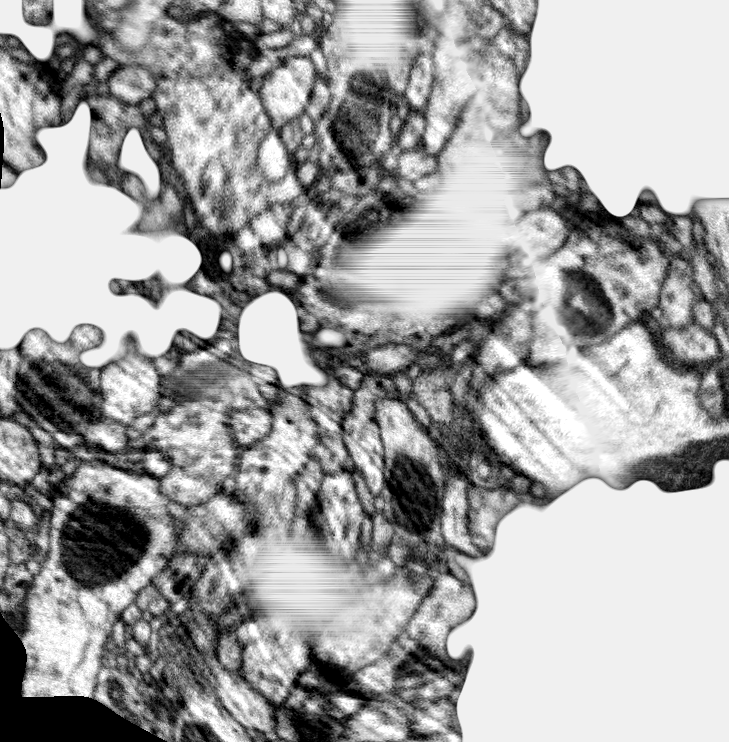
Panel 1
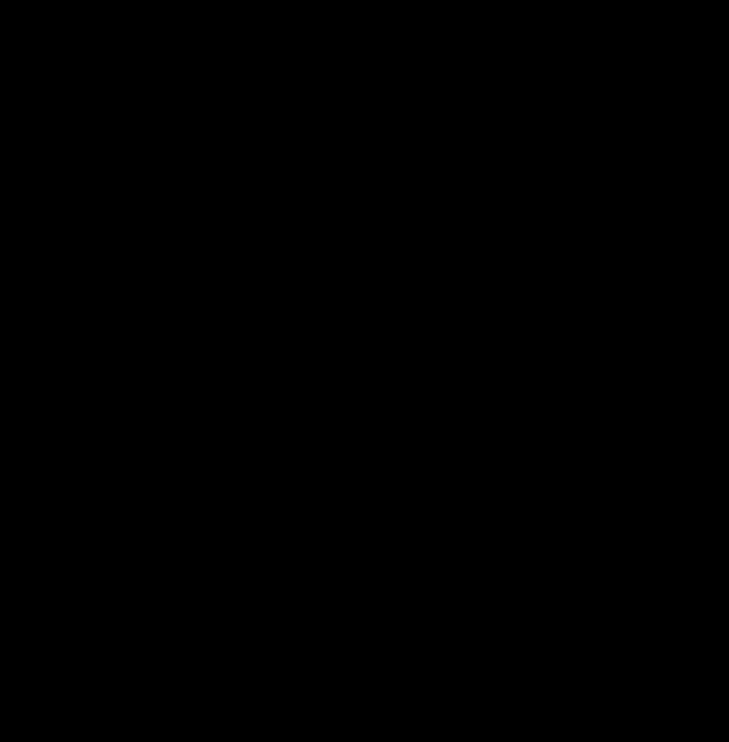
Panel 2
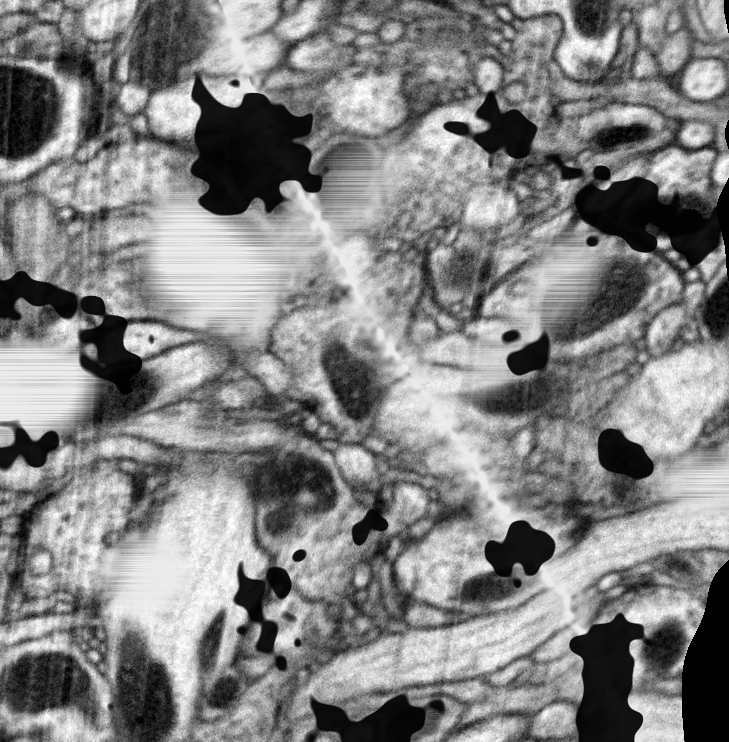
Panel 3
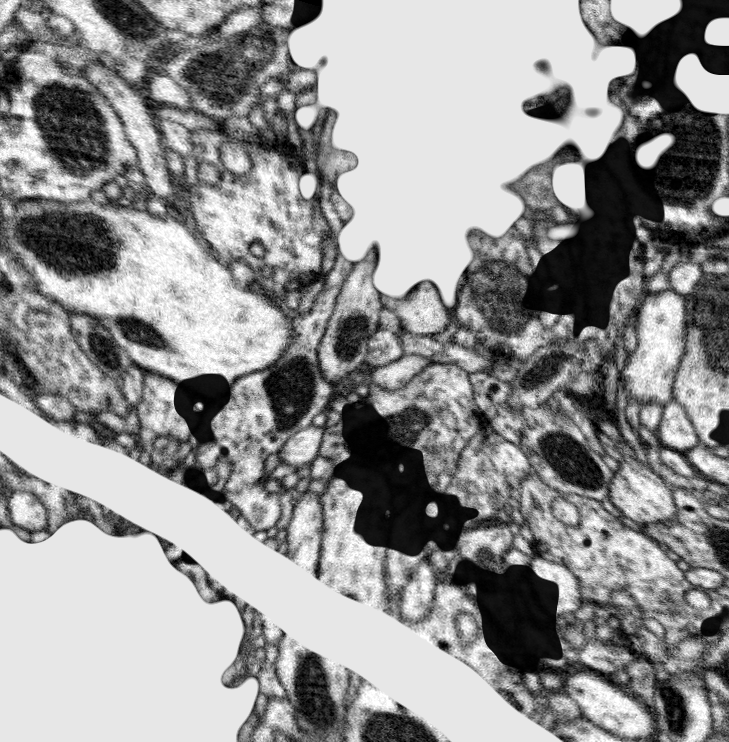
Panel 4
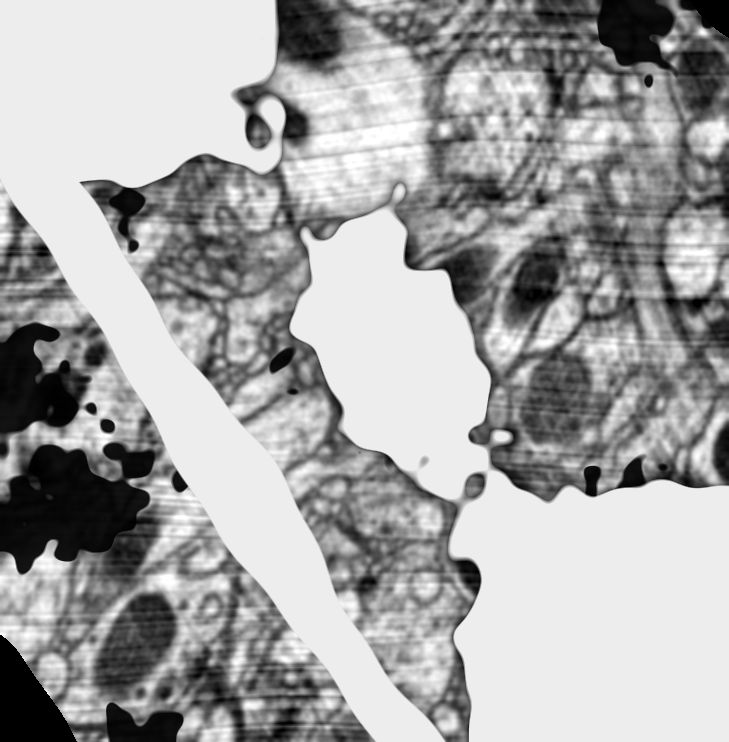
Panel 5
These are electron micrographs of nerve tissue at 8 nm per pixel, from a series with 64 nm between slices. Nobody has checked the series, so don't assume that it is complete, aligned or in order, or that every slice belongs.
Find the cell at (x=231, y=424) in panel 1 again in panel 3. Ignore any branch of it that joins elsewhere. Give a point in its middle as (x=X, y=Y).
(x=111, y=231)

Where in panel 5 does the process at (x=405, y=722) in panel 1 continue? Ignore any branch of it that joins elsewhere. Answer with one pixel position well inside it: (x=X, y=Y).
(x=707, y=137)

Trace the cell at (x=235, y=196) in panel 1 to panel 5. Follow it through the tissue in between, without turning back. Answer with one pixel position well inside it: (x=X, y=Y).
(x=417, y=643)

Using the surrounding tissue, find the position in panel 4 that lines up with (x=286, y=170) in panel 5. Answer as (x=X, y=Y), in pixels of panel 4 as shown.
(x=168, y=369)

